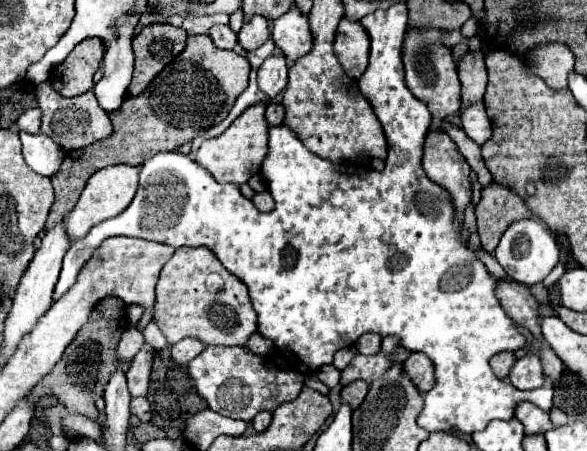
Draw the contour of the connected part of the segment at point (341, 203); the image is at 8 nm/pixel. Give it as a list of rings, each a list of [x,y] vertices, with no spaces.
[[[369,35],[369,67],[359,79],[359,89],[371,103],[387,137],[385,169],[375,171],[349,162],[331,163],[305,149],[285,125],[271,127],[269,151],[261,163],[261,175],[267,179],[275,207],[269,213],[261,213],[239,193],[239,185],[221,185],[191,157],[177,151],[161,151],[141,165],[139,189],[131,205],[117,217],[97,223],[85,239],[71,243],[53,299],[57,301],[71,289],[85,263],[109,237],[139,237],[173,247],[203,245],[217,255],[227,271],[247,285],[253,309],[259,315],[257,331],[271,339],[299,373],[311,373],[331,363],[335,351],[351,347],[363,333],[377,333],[381,337],[393,335],[409,351],[425,353],[435,367],[435,385],[425,393],[425,405],[417,415],[417,425],[427,431],[483,431],[493,419],[511,421],[521,401],[535,403],[539,409],[549,411],[553,407],[551,385],[523,393],[511,383],[501,383],[489,367],[489,359],[495,353],[521,349],[525,337],[519,333],[513,319],[501,311],[493,295],[495,277],[491,277],[469,247],[459,243],[451,219],[455,213],[451,211],[447,193],[443,187],[429,181],[421,167],[423,141],[429,131],[429,107],[405,89],[401,61],[403,37],[405,35]]]

